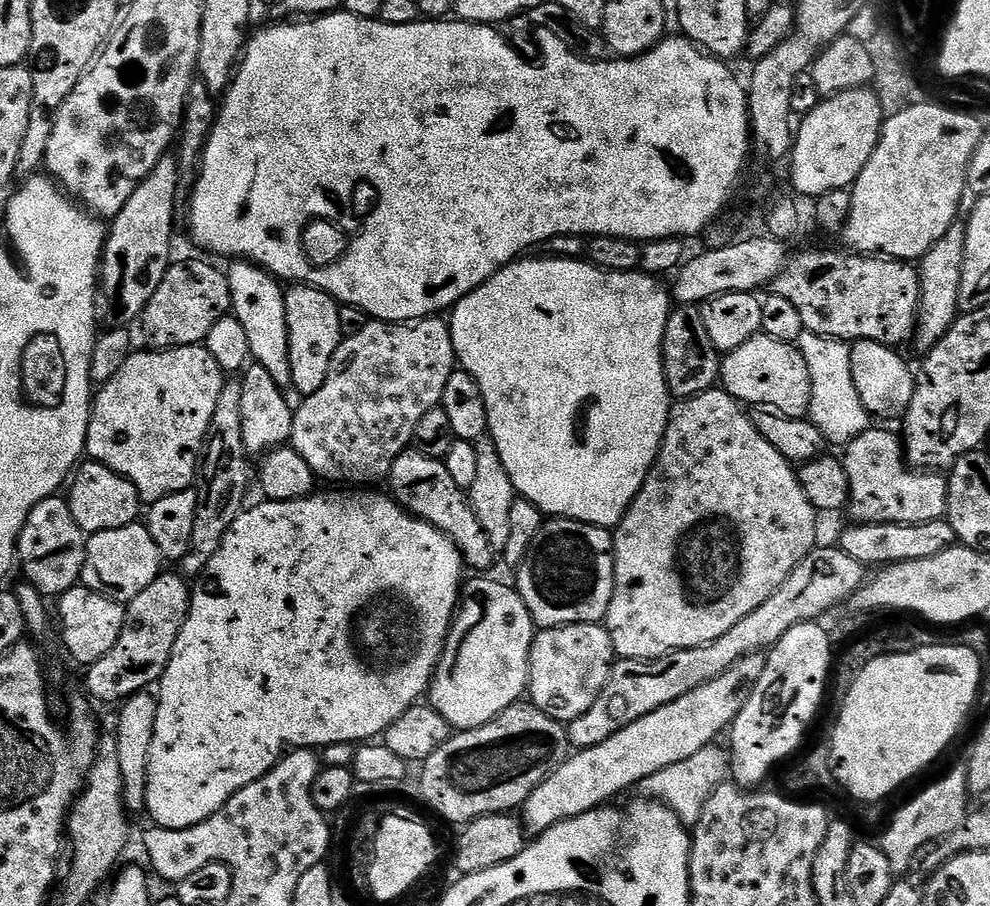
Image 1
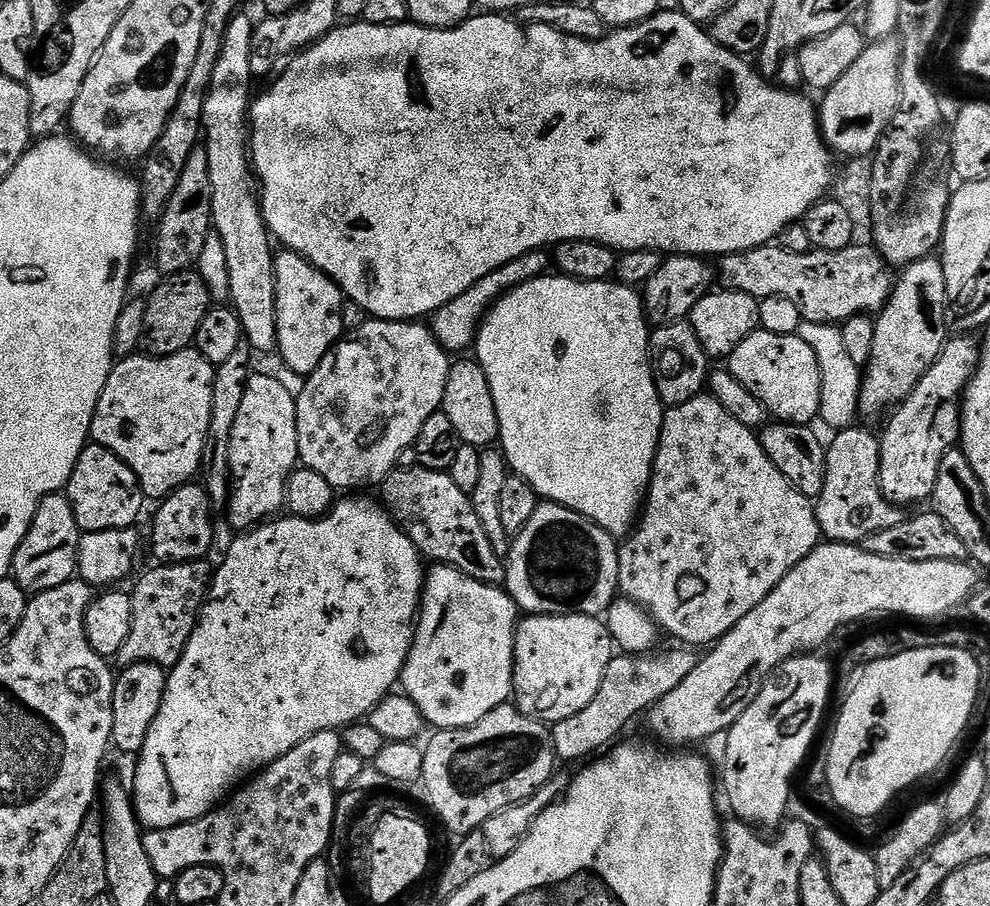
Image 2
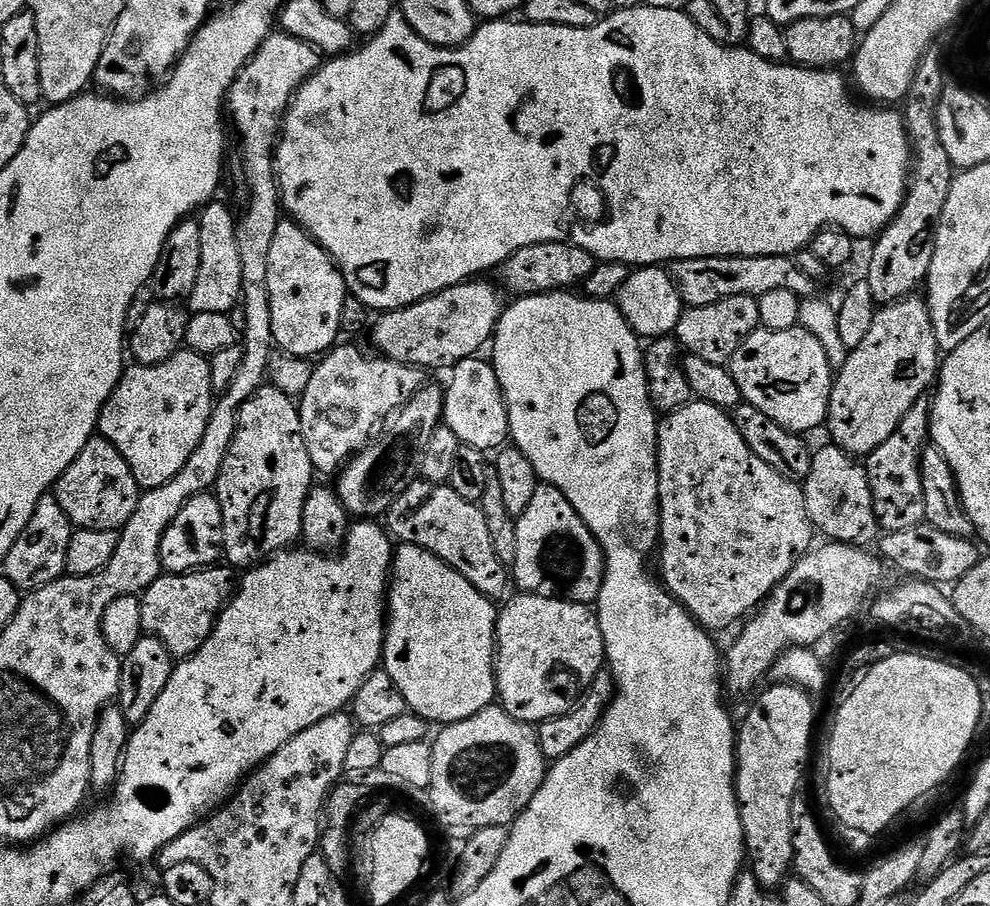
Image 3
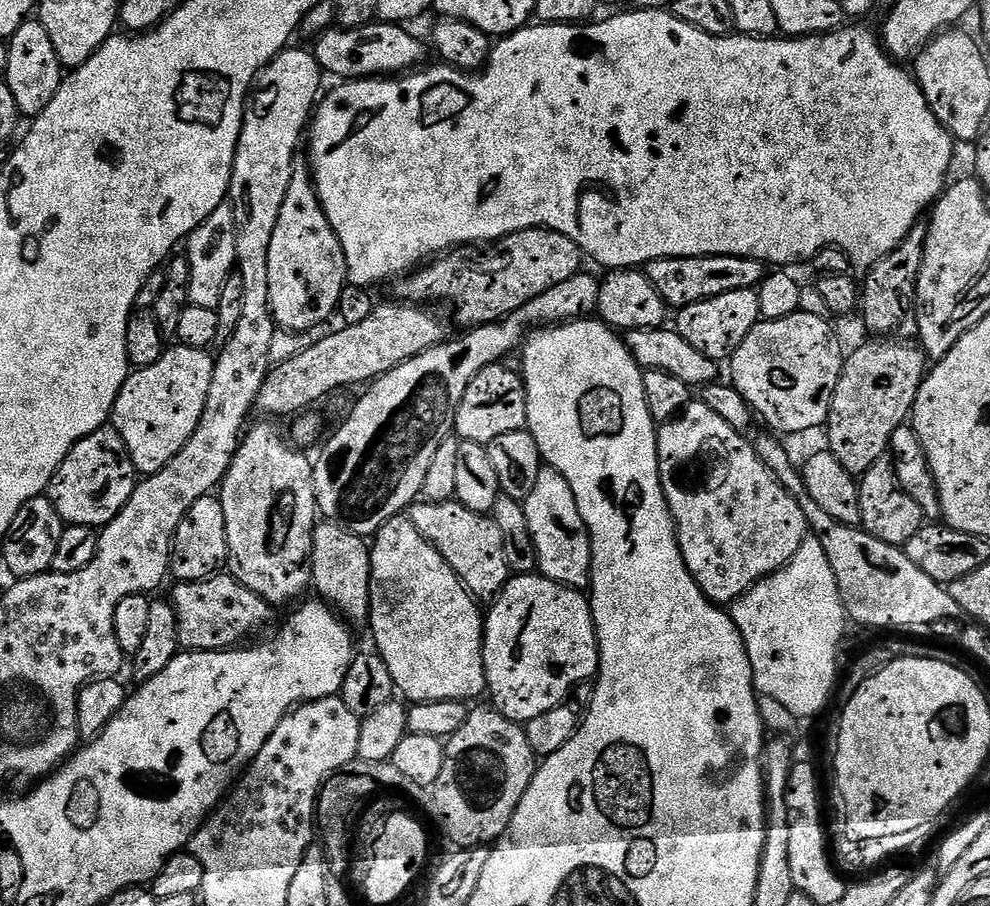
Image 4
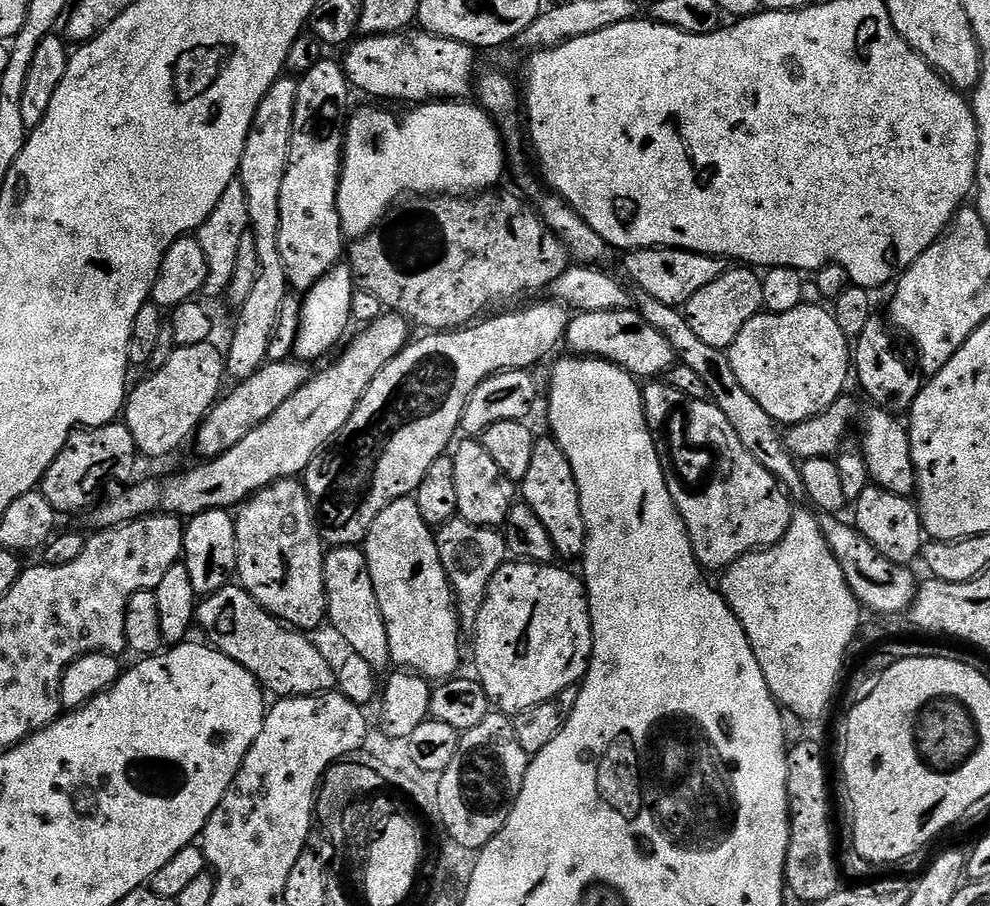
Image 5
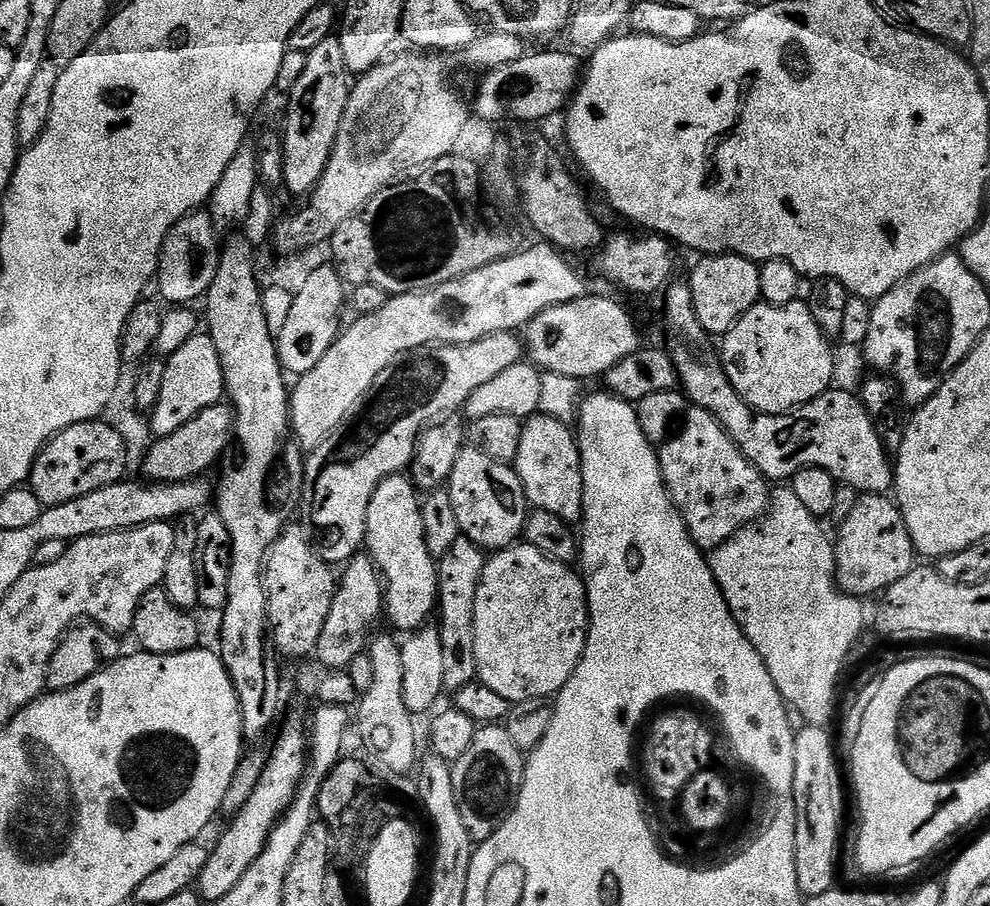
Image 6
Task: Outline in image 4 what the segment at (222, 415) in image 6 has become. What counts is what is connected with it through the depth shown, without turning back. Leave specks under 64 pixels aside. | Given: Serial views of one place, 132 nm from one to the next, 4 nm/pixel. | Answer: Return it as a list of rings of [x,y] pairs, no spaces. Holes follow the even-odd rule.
[[[411,302],[395,303],[381,303],[370,318],[357,324],[344,324],[337,332],[316,338],[308,350],[275,365],[266,382],[262,382],[255,411],[261,412],[264,418],[295,417],[309,411],[339,388],[348,388],[351,384],[367,385],[402,362],[444,343],[444,324],[434,313],[427,312],[427,307]]]

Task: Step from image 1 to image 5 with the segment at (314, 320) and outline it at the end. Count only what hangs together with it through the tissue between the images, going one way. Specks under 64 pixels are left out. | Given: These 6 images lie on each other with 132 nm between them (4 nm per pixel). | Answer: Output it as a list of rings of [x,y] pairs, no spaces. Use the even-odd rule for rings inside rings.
[[[321,58],[318,66],[314,66],[314,70],[310,70],[298,80],[298,98],[294,106],[288,173],[282,178],[278,250],[284,263],[284,270],[288,274],[289,285],[300,294],[309,292],[319,279],[341,263],[346,252],[346,237],[344,229],[340,227],[336,199],[340,189],[340,165],[344,158],[345,120],[346,113],[349,111],[348,92],[350,93],[350,85],[343,67],[337,61],[335,64],[328,58]]]

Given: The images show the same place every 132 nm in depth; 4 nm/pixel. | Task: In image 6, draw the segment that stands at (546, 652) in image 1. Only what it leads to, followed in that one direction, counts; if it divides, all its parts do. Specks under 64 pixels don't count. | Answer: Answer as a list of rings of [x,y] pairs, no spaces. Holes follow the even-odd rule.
[[[517,542],[510,548],[499,549],[493,556],[496,557],[493,560],[491,557],[484,565],[484,573],[478,586],[478,598],[474,598],[474,658],[479,683],[490,686],[494,694],[502,694],[502,698],[506,698],[509,705],[521,704],[527,700],[548,700],[561,692],[568,679],[576,673],[576,667],[584,657],[588,637],[588,595],[581,573],[554,558],[546,558],[542,550],[534,550],[534,546],[523,542]]]

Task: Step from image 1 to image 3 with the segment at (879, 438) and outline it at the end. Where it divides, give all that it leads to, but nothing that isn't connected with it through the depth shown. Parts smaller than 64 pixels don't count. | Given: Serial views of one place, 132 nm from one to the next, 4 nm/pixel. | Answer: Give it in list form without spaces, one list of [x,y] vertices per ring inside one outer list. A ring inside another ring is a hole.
[[[831,442],[825,444],[825,448],[817,447],[813,451],[810,474],[802,481],[806,514],[813,529],[819,535],[821,532],[828,542],[853,546],[875,545],[882,529],[874,510],[868,469],[849,452],[844,452]]]

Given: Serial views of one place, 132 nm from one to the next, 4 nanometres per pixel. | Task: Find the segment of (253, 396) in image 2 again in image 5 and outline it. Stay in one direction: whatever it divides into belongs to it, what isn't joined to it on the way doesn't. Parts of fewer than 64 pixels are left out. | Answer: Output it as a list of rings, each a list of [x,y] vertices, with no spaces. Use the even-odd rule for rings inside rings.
[[[285,478],[277,480],[275,484],[270,484],[266,488],[261,488],[259,492],[249,496],[243,504],[239,505],[234,519],[236,522],[236,549],[238,550],[236,576],[238,577],[240,587],[245,588],[270,615],[276,616],[285,625],[291,626],[297,630],[316,628],[320,623],[323,625],[328,614],[328,599],[326,598],[326,586],[324,585],[324,557],[326,555],[326,545],[324,541],[320,539],[320,529],[316,523],[314,505],[312,501],[309,500],[308,491],[304,489],[303,483],[296,478]]]

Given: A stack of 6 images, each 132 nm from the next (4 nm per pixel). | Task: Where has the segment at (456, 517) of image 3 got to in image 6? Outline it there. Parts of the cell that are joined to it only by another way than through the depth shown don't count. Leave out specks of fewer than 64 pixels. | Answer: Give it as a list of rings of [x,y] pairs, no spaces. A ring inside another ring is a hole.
[[[465,536],[450,546],[445,556],[439,557],[436,577],[440,583],[438,593],[438,629],[443,653],[444,692],[455,694],[459,688],[477,679],[476,659],[474,658],[474,598],[478,598],[478,586],[486,563],[485,549]]]

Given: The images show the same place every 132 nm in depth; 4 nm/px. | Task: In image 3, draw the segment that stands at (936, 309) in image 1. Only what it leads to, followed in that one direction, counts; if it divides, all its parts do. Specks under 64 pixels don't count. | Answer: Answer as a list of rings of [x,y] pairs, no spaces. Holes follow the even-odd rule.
[[[913,294],[897,304],[885,304],[879,309],[871,323],[870,332],[859,343],[858,347],[849,351],[846,362],[835,373],[830,394],[830,406],[826,429],[831,443],[849,452],[857,458],[867,458],[871,452],[878,450],[894,430],[906,418],[917,400],[925,399],[924,391],[931,389],[938,379],[942,363],[942,350],[938,346],[938,338],[934,334],[932,319],[928,313],[928,305],[919,295]]]

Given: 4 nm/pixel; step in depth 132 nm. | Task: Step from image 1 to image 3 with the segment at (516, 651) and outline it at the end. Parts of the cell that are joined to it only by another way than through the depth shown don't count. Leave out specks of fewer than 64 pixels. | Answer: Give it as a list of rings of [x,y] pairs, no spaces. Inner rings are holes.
[[[401,543],[395,549],[392,558],[392,575],[388,585],[388,594],[386,597],[386,631],[384,634],[384,655],[382,657],[383,671],[390,674],[390,678],[394,678],[394,686],[398,686],[398,690],[402,690],[402,698],[408,703],[408,711],[413,712],[415,716],[422,717],[432,726],[443,726],[453,724],[454,722],[462,722],[466,718],[470,718],[474,714],[478,714],[483,708],[489,707],[497,699],[496,695],[496,618],[498,608],[493,601],[481,594],[474,586],[470,586],[470,582],[466,582],[466,578],[462,578],[462,574],[458,574],[458,570],[454,570],[450,566],[446,566],[446,562],[442,562],[442,558],[438,558],[434,554],[430,554],[424,548],[420,548],[416,544]]]

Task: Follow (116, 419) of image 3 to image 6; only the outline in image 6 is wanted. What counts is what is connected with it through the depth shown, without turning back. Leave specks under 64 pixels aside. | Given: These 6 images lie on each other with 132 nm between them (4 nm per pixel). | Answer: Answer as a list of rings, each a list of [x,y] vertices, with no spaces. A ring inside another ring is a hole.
[[[198,334],[182,346],[174,355],[167,357],[166,375],[162,377],[162,391],[158,394],[158,402],[150,413],[153,437],[169,436],[174,430],[182,430],[190,418],[202,414],[210,406],[221,403],[225,399],[224,375],[222,362],[218,358],[218,350],[212,337]]]

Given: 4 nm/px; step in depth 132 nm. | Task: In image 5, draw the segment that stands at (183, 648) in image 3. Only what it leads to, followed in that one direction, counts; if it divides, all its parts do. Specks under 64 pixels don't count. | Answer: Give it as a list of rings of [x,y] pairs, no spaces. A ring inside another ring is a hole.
[[[230,582],[222,590],[212,596],[205,596],[199,601],[196,610],[196,624],[204,631],[203,639],[217,652],[226,654],[234,662],[238,662],[250,674],[254,674],[260,682],[261,688],[273,697],[286,696],[319,696],[322,692],[331,692],[337,687],[337,669],[326,657],[320,653],[316,644],[307,640],[303,631],[291,626],[285,626],[276,616],[270,615],[239,583]]]

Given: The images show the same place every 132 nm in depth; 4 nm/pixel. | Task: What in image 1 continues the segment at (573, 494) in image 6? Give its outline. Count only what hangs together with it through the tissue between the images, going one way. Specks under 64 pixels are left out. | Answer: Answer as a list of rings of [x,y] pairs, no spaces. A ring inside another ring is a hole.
[[[565,516],[545,519],[544,525],[534,534],[530,550],[515,569],[514,587],[520,593],[526,610],[530,610],[532,623],[540,628],[561,628],[567,624],[600,624],[607,621],[610,598],[614,598],[614,546],[613,533],[599,524],[587,524]]]

